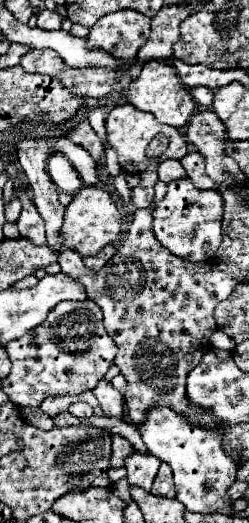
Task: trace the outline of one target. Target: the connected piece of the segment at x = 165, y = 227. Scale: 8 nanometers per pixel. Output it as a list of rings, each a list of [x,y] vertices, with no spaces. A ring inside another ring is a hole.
[[[176,179],[167,185],[162,203],[156,207],[154,235],[156,239],[168,247],[174,255],[184,257],[188,261],[208,261],[214,257],[220,241],[222,241],[222,215],[224,201],[218,191],[198,191],[194,183],[186,179]]]

